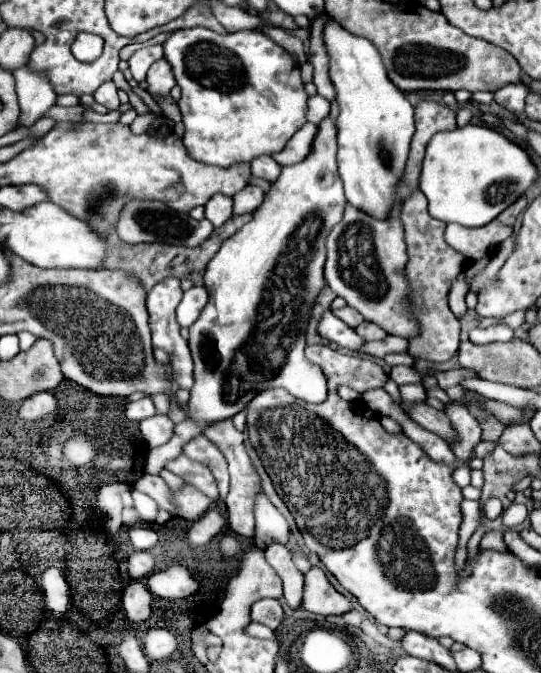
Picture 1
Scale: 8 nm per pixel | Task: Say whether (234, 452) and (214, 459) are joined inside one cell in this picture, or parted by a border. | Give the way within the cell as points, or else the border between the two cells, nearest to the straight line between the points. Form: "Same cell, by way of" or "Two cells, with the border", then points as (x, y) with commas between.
Two cells, with the border (202, 434), (218, 447), (218, 450), (223, 453), (228, 463), (231, 486), (224, 501)

